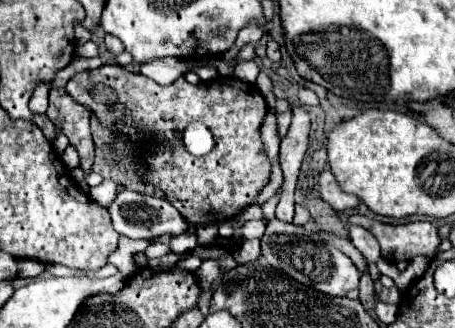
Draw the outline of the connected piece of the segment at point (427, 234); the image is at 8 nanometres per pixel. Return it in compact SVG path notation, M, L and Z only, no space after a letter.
M351 215L349 223L359 225L373 233L377 243L381 245L383 259L397 263L397 261L411 261L417 255L435 257L439 249L439 233L437 227L429 221L411 221L405 225L389 225L381 223L371 217Z

